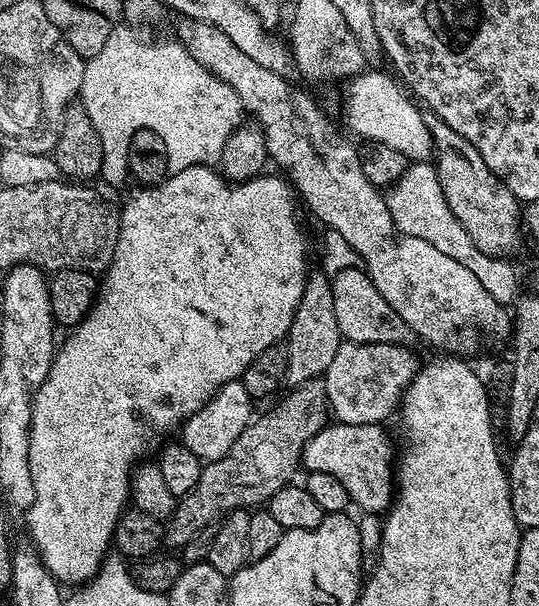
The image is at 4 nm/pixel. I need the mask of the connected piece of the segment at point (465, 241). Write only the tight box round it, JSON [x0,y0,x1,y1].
[384,161,518,304]

